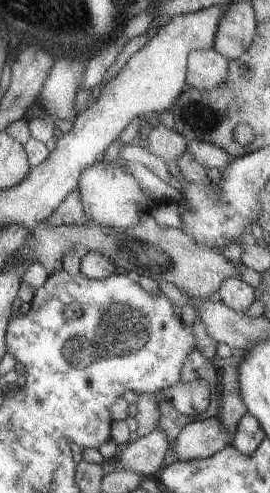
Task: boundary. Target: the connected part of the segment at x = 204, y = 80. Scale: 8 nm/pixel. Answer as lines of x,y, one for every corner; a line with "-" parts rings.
213,47
195,50
189,58
187,87
199,90
214,89
229,77
230,61

